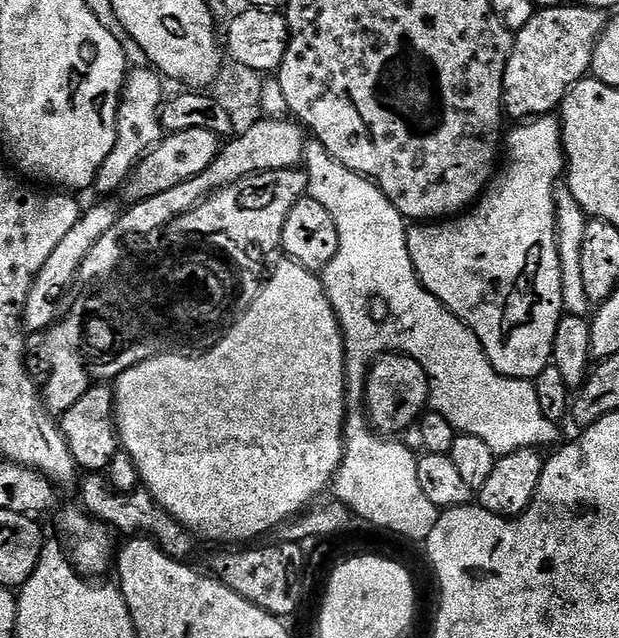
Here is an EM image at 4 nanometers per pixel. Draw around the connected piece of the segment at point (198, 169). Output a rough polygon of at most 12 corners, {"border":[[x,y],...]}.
{"border":[[209,129],[164,134],[127,180],[139,203],[197,177],[218,157]]}

